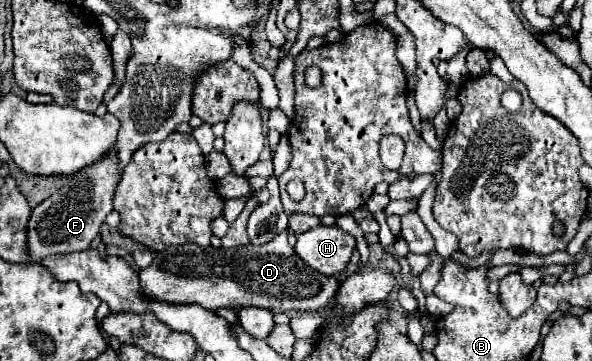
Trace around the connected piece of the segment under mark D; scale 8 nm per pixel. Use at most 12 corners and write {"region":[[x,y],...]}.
{"region":[[184,243],[140,271],[146,295],[204,309],[320,311],[340,281],[288,245]]}

